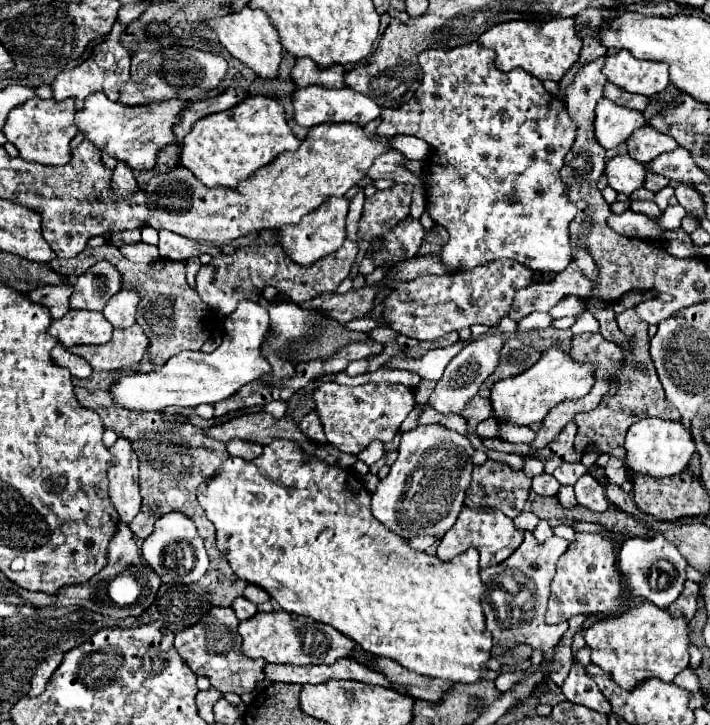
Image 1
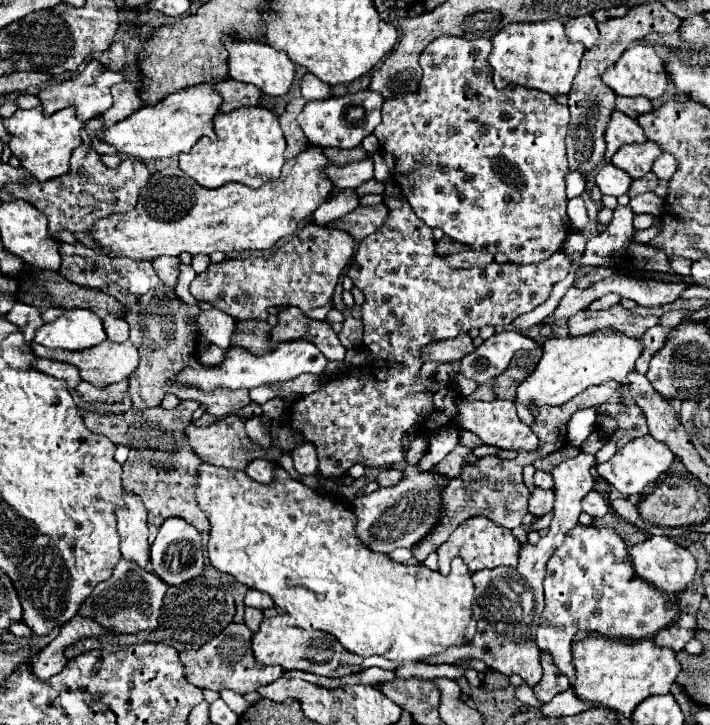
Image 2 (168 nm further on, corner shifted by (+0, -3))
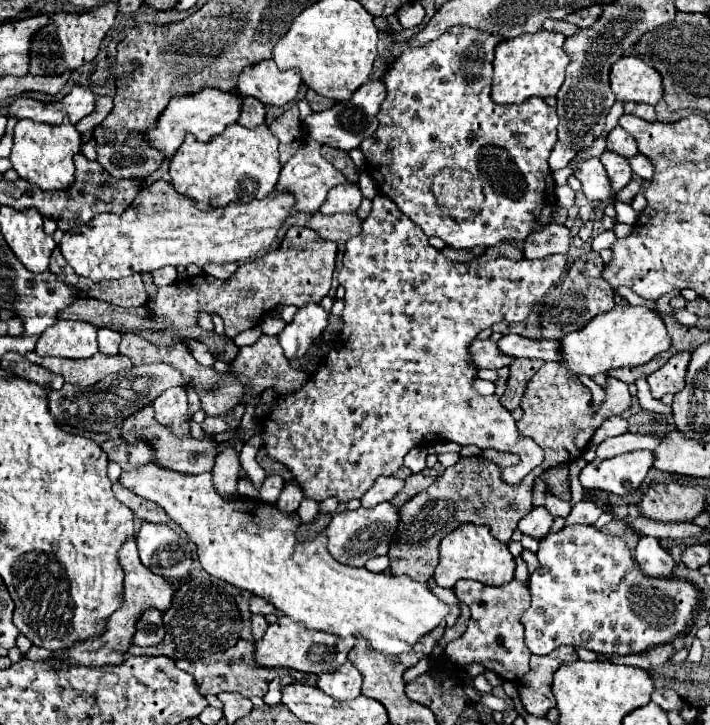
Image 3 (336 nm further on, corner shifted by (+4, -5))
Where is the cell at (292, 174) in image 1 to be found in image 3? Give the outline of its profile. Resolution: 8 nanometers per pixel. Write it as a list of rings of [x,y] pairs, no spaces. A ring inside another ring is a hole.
[[[156,181],[140,189],[122,215],[102,213],[92,219],[92,223],[64,233],[60,251],[76,275],[88,277],[94,283],[156,271],[166,265],[186,267],[194,263],[204,267],[206,263],[248,261],[274,243],[280,225],[290,215],[292,203],[292,195],[272,191],[272,195],[262,201],[246,205],[230,203],[224,211],[200,211],[192,207],[192,201],[184,199],[184,195],[176,195],[172,185]]]

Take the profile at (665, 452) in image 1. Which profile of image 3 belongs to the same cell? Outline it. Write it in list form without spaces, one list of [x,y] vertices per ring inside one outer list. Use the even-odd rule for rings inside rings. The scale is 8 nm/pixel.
[[[652,451],[624,453],[612,459],[594,459],[580,471],[584,489],[602,489],[616,495],[634,493],[652,467]]]

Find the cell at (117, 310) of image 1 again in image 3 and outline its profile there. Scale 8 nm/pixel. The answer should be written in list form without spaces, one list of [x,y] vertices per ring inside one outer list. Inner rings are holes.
[[[98,329],[98,347],[100,347],[100,353],[104,353],[104,355],[116,355],[120,339],[122,339],[122,335],[118,331]]]

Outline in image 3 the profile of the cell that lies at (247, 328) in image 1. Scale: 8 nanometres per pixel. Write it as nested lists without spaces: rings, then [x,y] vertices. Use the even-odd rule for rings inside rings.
[[[306,303],[294,315],[294,321],[282,331],[282,349],[290,361],[300,361],[308,347],[312,335],[320,335],[328,325],[328,313],[318,303]]]

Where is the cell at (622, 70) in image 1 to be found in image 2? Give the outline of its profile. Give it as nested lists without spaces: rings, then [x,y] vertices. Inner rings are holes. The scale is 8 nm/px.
[[[646,45],[630,47],[622,57],[606,69],[602,81],[614,89],[616,95],[658,99],[666,91],[668,75],[660,55]]]

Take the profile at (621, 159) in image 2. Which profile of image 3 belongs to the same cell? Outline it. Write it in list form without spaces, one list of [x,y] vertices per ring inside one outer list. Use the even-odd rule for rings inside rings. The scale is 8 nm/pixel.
[[[604,151],[600,155],[600,161],[610,179],[612,193],[618,193],[624,185],[628,185],[628,179],[632,179],[632,169],[628,169],[628,161],[624,157],[620,157],[612,151]]]

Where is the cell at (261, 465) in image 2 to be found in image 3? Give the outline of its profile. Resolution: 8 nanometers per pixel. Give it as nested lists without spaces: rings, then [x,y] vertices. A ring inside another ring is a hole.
[[[278,475],[266,477],[266,481],[264,481],[262,489],[260,489],[260,499],[262,499],[262,503],[270,503],[270,505],[274,505],[282,489],[284,489],[284,481],[282,481],[282,477],[278,477]]]

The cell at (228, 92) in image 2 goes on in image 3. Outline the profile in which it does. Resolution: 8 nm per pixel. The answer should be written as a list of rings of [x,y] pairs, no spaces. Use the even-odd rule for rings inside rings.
[[[240,97],[242,103],[244,103],[244,111],[240,113],[240,119],[238,119],[238,125],[242,127],[260,127],[264,125],[264,105],[258,101],[258,99],[244,99]]]

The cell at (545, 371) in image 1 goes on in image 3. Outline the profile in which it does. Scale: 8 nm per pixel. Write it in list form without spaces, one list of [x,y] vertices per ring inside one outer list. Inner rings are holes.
[[[614,305],[610,311],[596,315],[576,333],[570,333],[562,339],[560,363],[568,367],[576,377],[592,377],[596,373],[606,373],[610,369],[642,365],[648,363],[654,355],[668,351],[670,337],[662,317],[650,307],[634,305]]]

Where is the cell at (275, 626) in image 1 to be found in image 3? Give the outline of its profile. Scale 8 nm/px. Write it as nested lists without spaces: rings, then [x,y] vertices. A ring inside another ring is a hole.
[[[280,617],[274,625],[268,627],[264,637],[256,643],[256,661],[262,667],[288,667],[302,673],[330,673],[348,661],[348,653],[354,647],[354,639],[340,639],[330,633],[312,631],[292,621],[290,617]]]

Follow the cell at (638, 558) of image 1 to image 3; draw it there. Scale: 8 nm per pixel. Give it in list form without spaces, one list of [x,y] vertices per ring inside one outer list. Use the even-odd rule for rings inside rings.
[[[640,537],[636,545],[636,561],[646,575],[652,577],[672,577],[674,575],[674,559],[672,555],[660,547],[654,537]]]

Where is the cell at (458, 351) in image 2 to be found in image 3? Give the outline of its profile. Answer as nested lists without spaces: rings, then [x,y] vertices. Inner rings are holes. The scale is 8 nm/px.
[[[474,339],[470,351],[472,351],[472,363],[476,363],[482,369],[500,369],[500,367],[506,367],[514,361],[514,357],[502,353],[498,349],[498,345],[490,339],[488,341]]]

